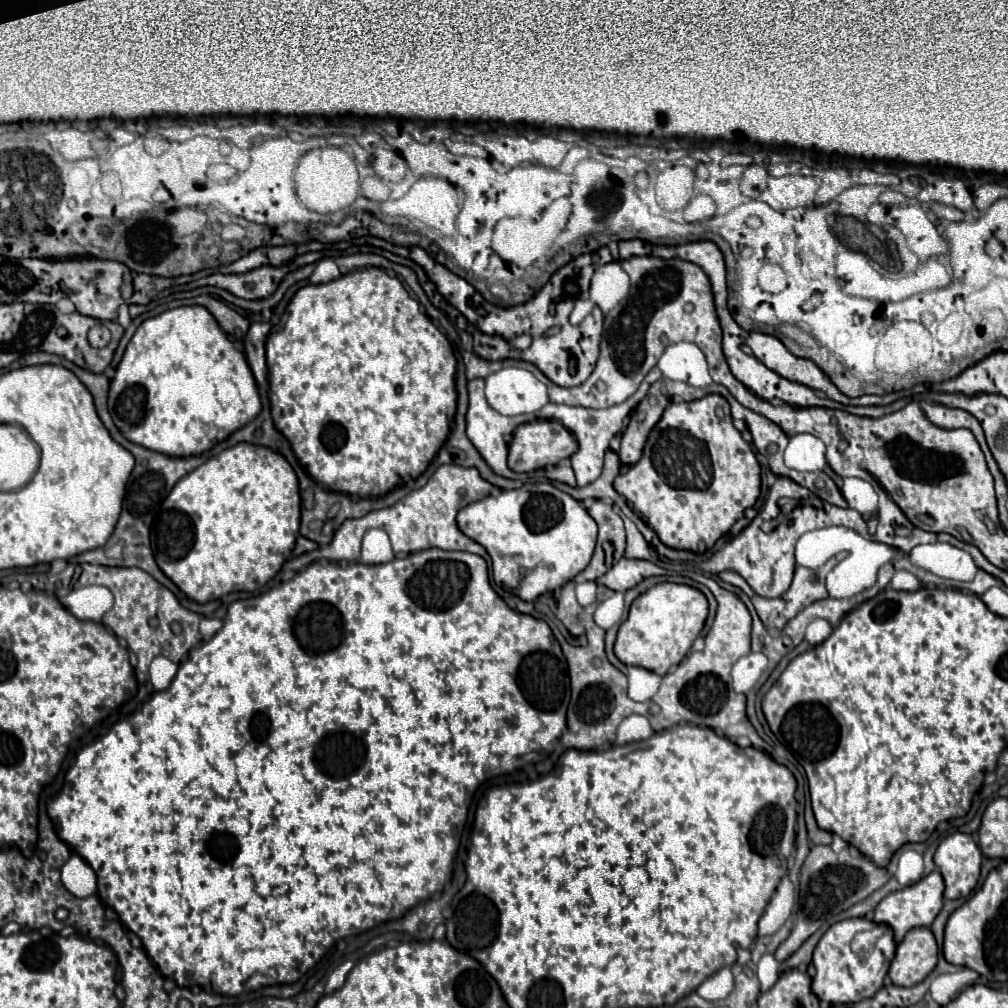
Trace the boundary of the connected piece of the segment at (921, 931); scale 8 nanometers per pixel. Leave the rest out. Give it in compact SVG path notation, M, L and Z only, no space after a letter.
M912 928L898 944L888 976L896 986L920 984L938 962L938 944L930 928Z

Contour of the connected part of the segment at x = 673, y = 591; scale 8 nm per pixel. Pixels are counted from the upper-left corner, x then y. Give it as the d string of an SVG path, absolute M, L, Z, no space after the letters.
M660 582L632 602L630 614L618 630L614 652L626 666L640 666L656 674L666 674L672 666L678 666L692 648L696 636L704 628L706 616L708 600L700 590L686 584Z

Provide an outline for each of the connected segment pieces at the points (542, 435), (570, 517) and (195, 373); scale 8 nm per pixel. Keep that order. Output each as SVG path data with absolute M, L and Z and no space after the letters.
M536 420L520 424L514 432L514 438L510 442L508 450L508 466L514 472L530 472L544 466L554 466L564 458L570 458L578 448L578 442L570 430L564 428L558 420Z
M548 482L524 484L518 490L502 490L498 496L488 496L484 500L472 502L458 512L458 526L466 536L470 536L488 550L492 558L494 582L514 592L518 586L522 586L524 592L518 590L518 594L524 594L522 598L526 602L532 602L540 594L560 588L562 584L572 580L578 572L582 572L592 558L598 534L596 522L586 512L586 508L570 494L558 490Z
M180 306L144 320L110 382L108 410L122 436L144 448L168 456L194 456L226 440L260 414L260 396L246 356L234 348L216 318L204 306Z

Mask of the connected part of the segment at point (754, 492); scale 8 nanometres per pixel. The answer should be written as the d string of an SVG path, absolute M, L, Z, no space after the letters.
M706 394L692 402L668 404L644 446L642 458L624 474L618 474L614 488L632 504L634 512L648 522L666 546L704 554L744 516L744 510L756 502L761 491L761 468L752 446L744 442L732 424L728 402L720 394Z

